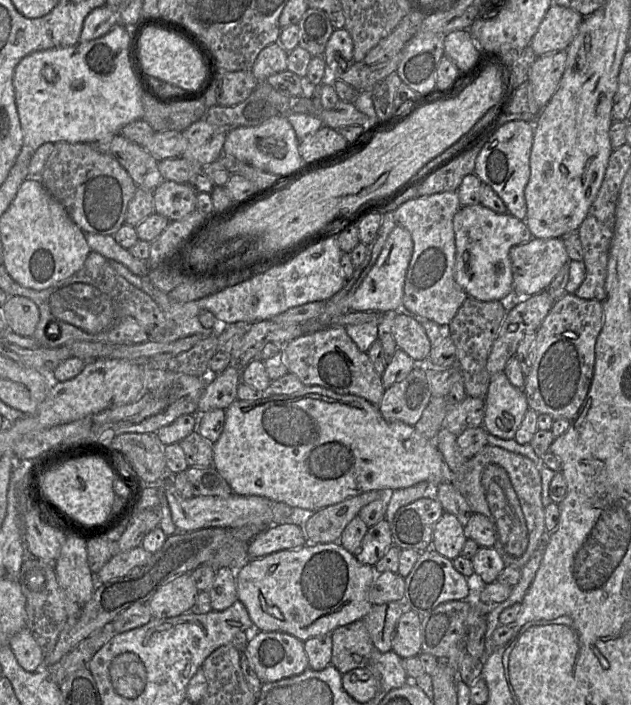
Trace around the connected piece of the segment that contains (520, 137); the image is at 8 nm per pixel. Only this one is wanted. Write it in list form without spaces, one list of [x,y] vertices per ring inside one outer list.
[[[514,120],[499,124],[489,136],[475,161],[474,174],[482,183],[489,185],[495,191],[506,205],[507,212],[519,220],[524,220],[527,213],[524,190],[530,177],[533,137],[533,122]]]

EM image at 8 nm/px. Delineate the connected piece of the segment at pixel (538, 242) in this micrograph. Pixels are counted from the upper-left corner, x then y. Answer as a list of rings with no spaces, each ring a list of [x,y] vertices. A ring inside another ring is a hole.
[[[532,237],[530,241],[515,245],[509,251],[513,276],[513,295],[516,299],[530,297],[547,290],[560,269],[570,261],[562,238],[540,239]]]

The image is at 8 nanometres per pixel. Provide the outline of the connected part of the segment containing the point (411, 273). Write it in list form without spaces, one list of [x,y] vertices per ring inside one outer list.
[[[447,191],[410,199],[394,211],[396,225],[407,229],[413,240],[413,254],[404,284],[403,310],[435,322],[444,331],[468,297],[454,278],[453,218],[461,207],[457,191]]]

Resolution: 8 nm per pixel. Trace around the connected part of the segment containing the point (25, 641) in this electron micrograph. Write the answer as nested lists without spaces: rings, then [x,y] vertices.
[[[26,627],[10,638],[9,647],[24,670],[34,672],[43,667],[44,654]]]

